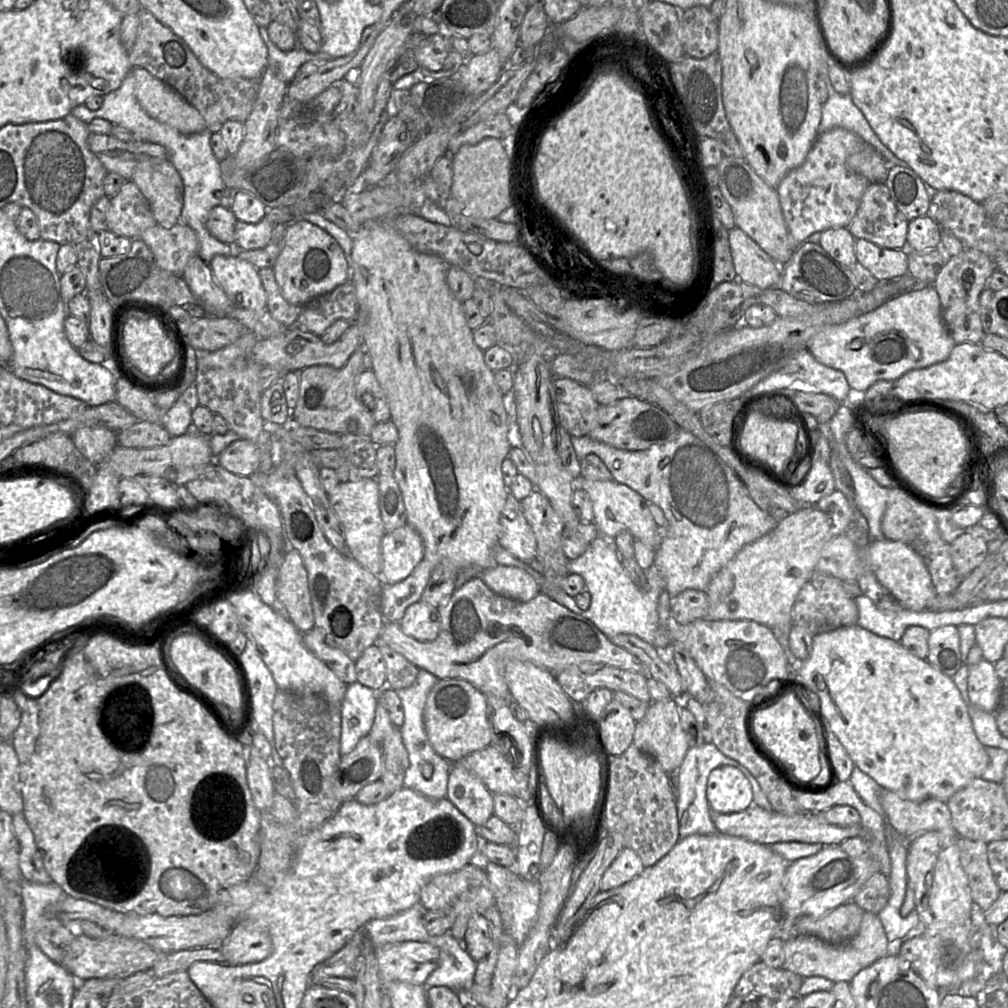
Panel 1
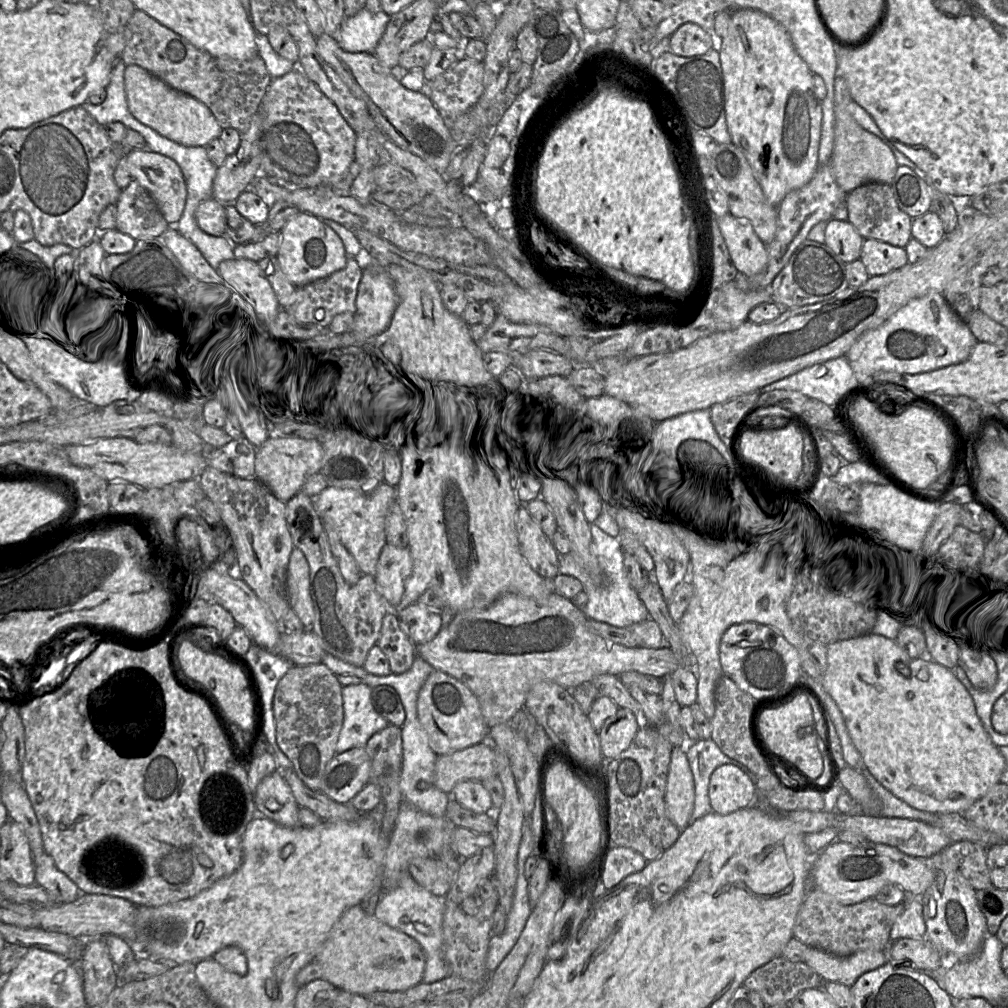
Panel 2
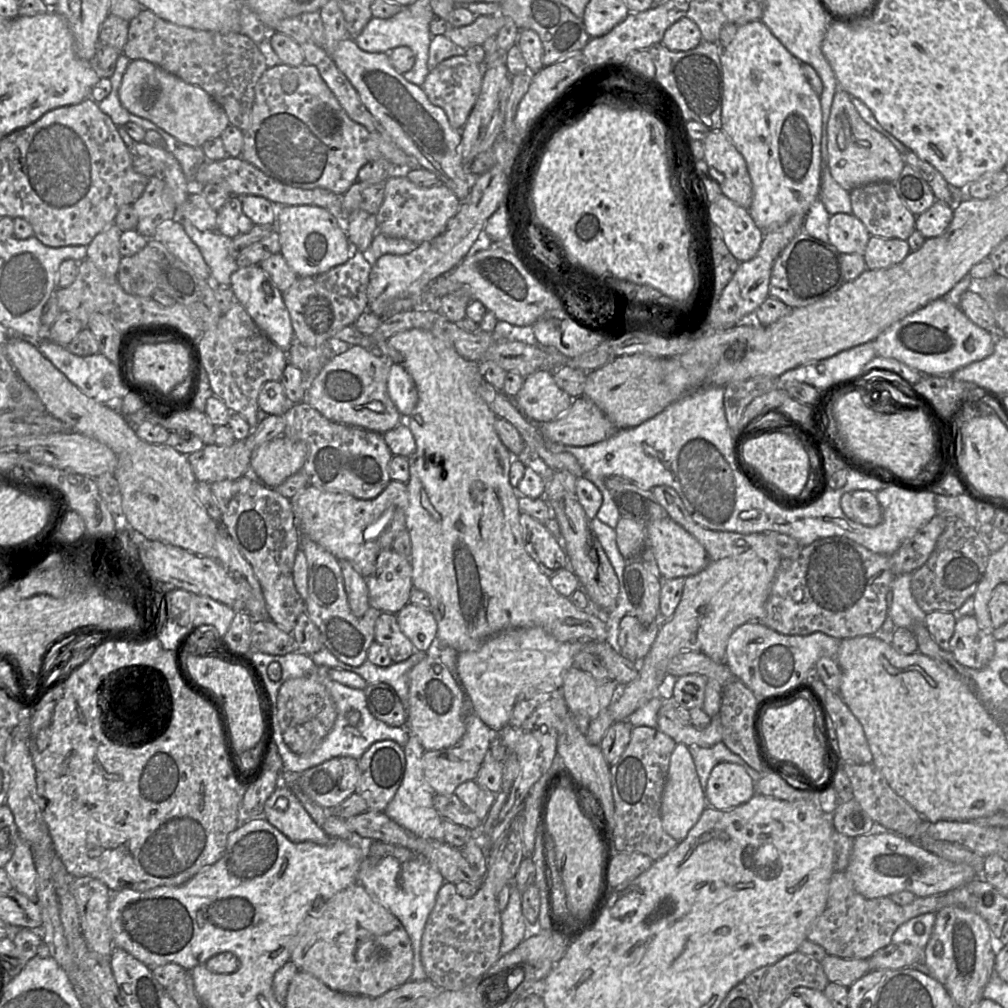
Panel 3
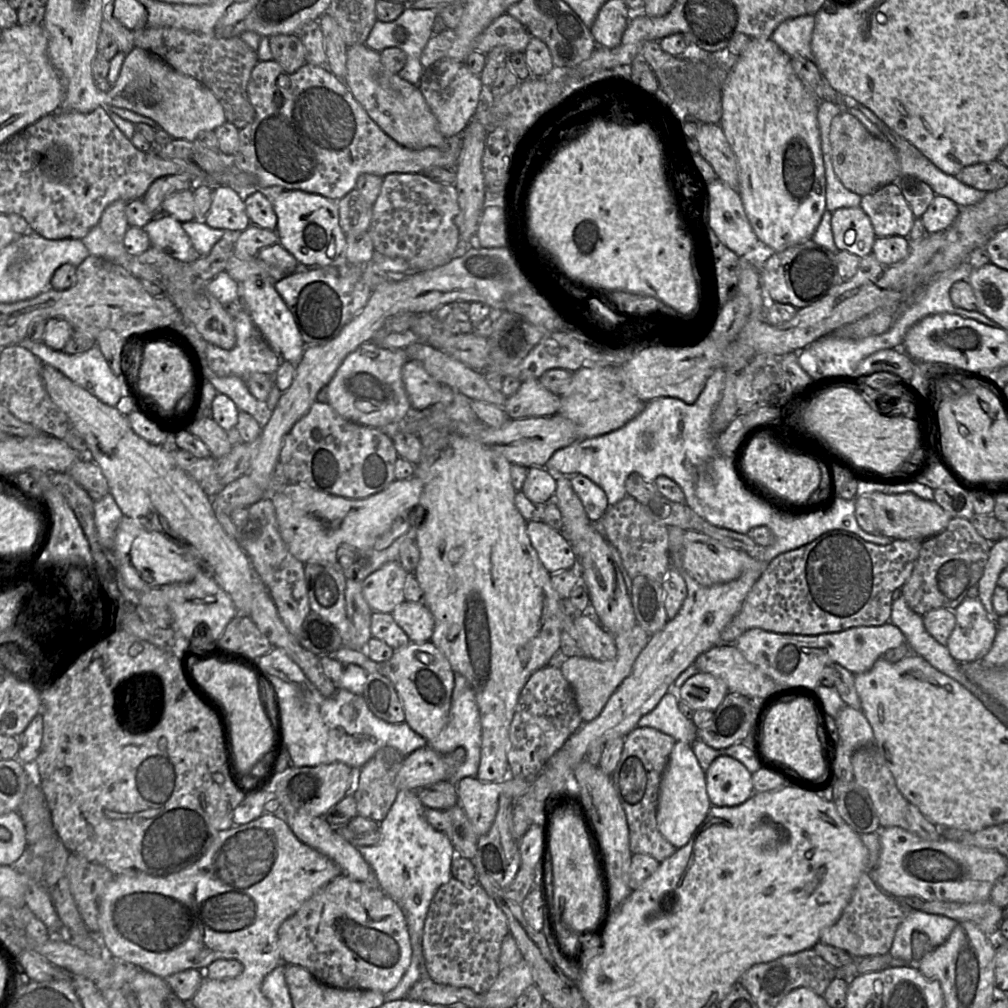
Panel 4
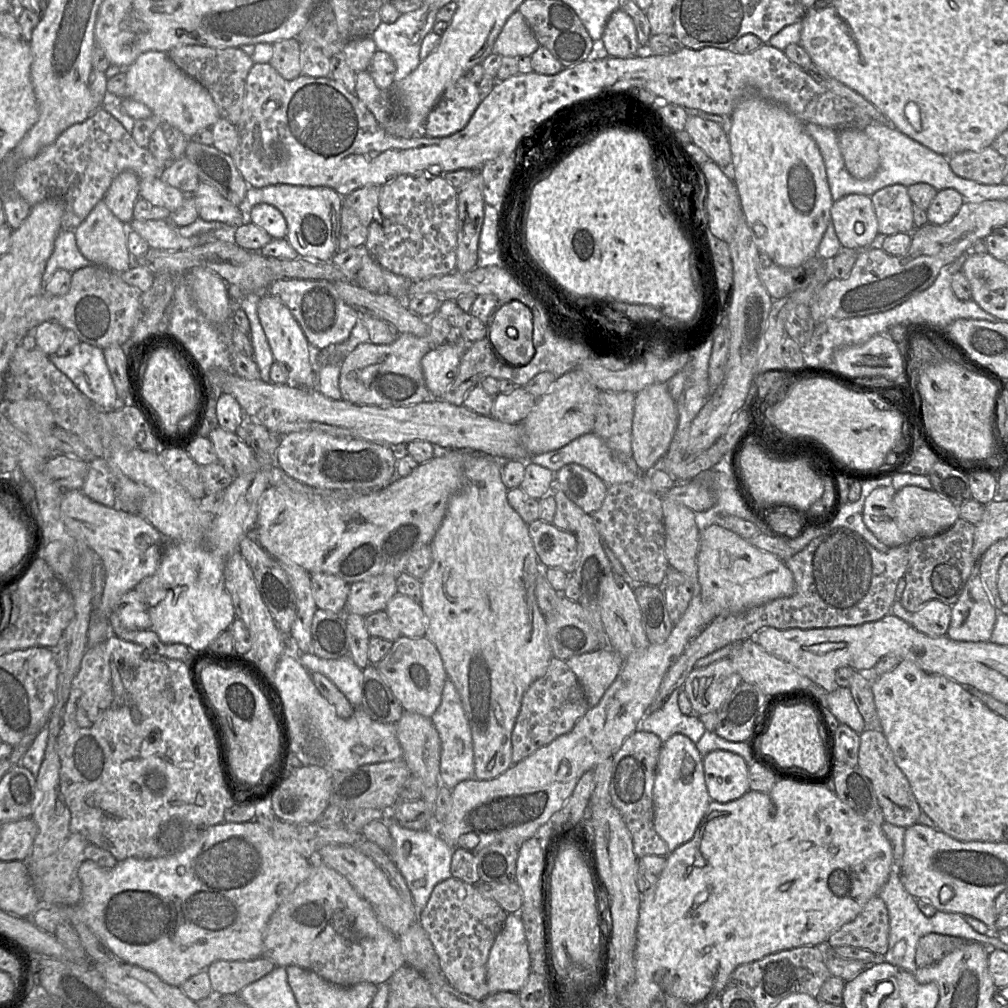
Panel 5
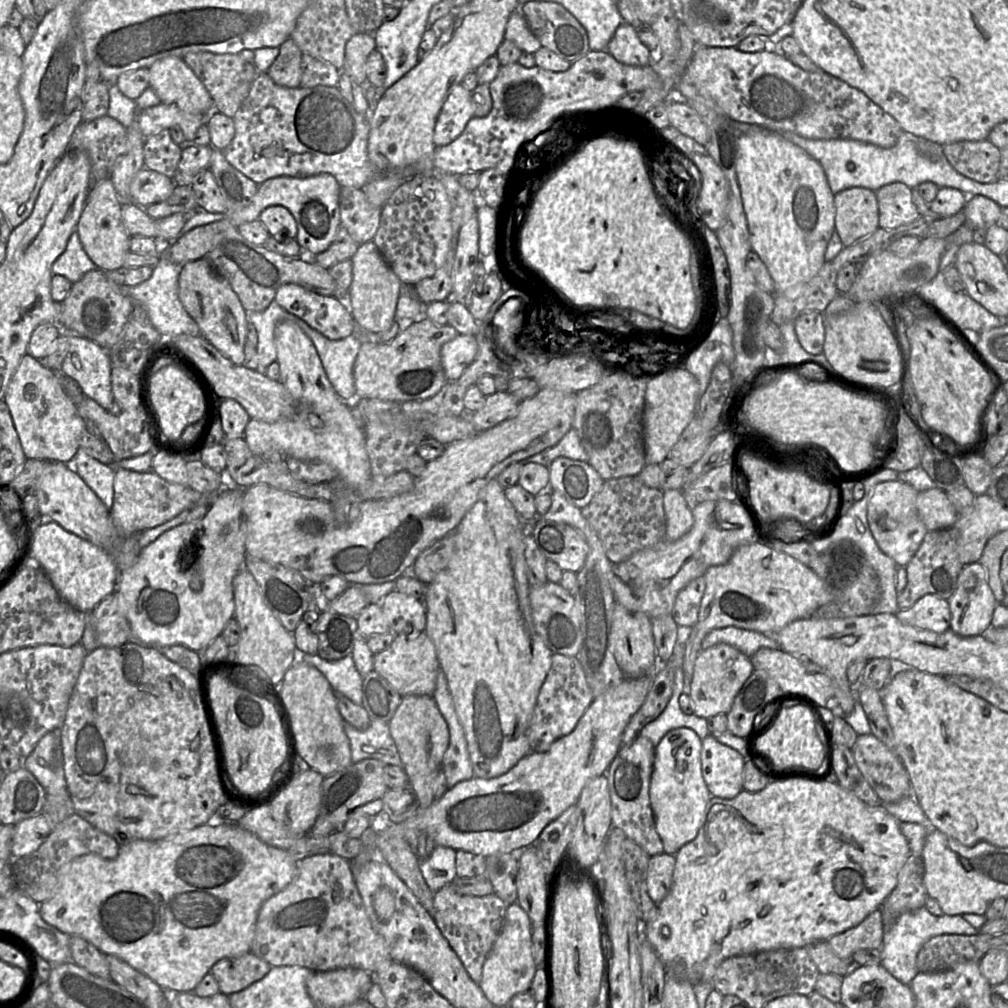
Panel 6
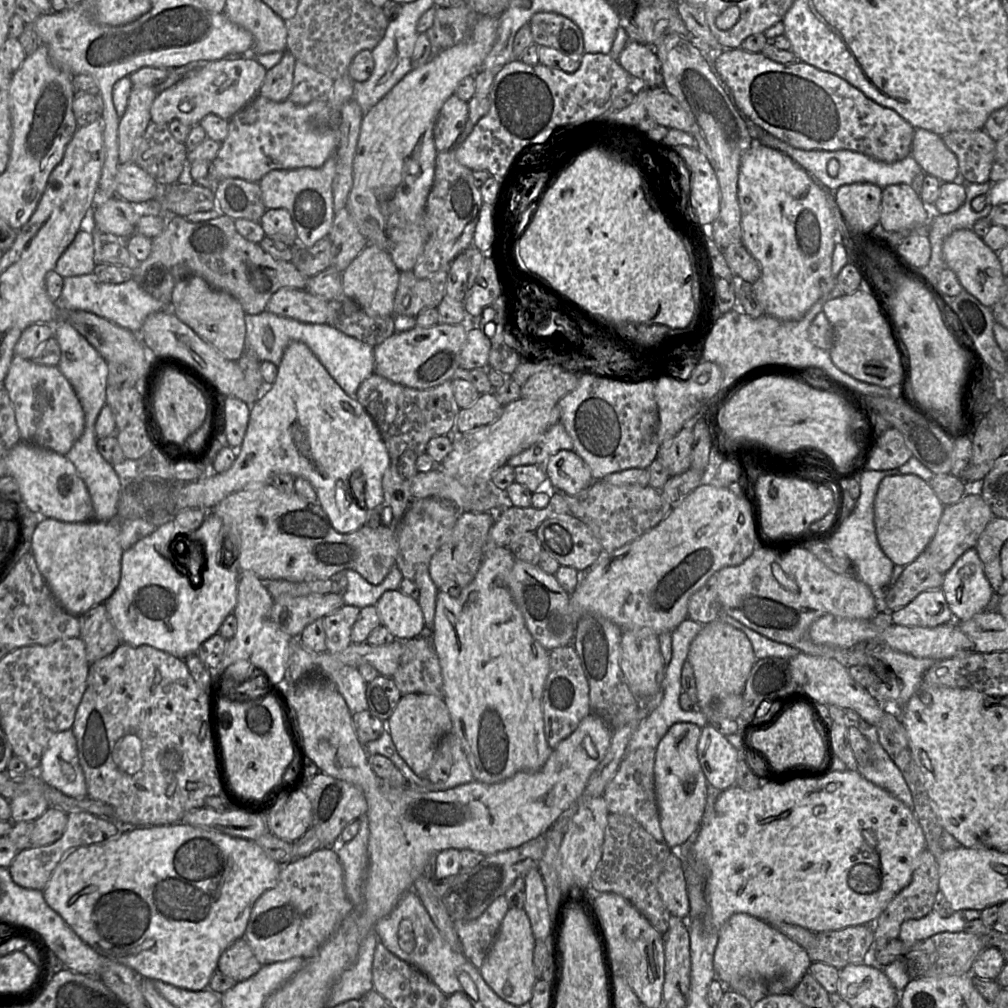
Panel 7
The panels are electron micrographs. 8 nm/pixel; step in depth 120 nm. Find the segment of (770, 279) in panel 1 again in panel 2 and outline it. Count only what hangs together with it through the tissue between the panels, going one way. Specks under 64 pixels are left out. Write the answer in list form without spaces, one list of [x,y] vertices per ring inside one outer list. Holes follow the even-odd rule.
[[[730,213],[719,217],[717,222],[738,272],[746,276],[760,273],[767,264],[768,253],[752,225]]]

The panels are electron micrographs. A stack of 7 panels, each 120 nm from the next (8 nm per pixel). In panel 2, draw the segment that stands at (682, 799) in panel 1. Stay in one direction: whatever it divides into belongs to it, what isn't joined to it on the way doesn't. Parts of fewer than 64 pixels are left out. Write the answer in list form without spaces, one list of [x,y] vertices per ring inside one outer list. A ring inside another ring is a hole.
[[[700,739],[688,742],[685,752],[693,774],[695,786],[694,808],[690,823],[712,812],[708,795],[710,776],[713,771],[725,764],[732,764],[745,772],[752,782],[757,784],[757,777],[742,763],[727,757],[712,740]]]

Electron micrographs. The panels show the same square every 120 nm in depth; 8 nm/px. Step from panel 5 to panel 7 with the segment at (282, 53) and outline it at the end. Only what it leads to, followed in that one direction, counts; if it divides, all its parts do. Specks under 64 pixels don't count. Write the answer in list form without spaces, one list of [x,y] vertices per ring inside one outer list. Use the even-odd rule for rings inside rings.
[[[286,49],[281,61],[267,70],[258,94],[275,102],[288,99],[293,86],[295,64],[295,56]]]

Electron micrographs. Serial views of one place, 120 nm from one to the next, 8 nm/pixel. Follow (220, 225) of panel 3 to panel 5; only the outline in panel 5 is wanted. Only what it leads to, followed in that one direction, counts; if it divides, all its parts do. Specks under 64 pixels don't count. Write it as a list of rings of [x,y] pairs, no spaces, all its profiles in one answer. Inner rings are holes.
[[[199,182],[193,192],[199,217],[204,221],[217,221],[230,227],[237,227],[244,221],[244,212],[223,197],[213,186]]]

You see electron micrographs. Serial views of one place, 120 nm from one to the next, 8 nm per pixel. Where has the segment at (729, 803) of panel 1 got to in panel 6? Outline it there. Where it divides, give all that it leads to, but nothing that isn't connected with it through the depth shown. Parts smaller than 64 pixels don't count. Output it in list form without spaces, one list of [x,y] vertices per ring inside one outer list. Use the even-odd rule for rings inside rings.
[[[712,734],[702,740],[701,770],[712,796],[732,799],[743,790],[746,758],[737,750],[720,743]]]

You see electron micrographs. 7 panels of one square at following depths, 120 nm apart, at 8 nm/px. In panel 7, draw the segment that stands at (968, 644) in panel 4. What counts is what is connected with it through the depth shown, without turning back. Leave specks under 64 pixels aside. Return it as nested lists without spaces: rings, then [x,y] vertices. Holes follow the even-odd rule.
[[[976,547],[965,551],[953,567],[944,575],[942,590],[953,614],[953,620],[962,622],[971,619],[976,614],[986,610],[994,593],[978,556]]]

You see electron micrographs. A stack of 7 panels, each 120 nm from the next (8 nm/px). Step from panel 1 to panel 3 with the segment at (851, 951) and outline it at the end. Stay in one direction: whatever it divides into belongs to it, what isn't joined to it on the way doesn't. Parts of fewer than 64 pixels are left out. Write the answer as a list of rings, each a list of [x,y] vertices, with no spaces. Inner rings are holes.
[[[827,955],[821,962],[829,982],[846,988],[871,971],[868,959],[843,959]]]

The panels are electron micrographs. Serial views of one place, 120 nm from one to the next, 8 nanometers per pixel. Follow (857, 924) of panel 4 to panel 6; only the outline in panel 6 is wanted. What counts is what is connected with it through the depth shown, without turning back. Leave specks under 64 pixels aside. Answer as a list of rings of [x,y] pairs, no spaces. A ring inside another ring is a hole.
[[[880,908],[867,915],[858,925],[827,939],[833,952],[841,959],[851,961],[855,951],[865,948],[881,948],[884,926]]]

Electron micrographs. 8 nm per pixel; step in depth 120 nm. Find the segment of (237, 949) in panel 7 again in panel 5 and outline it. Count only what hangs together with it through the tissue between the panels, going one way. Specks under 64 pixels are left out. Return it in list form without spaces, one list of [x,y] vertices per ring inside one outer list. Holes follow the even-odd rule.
[[[261,956],[249,961],[215,961],[206,972],[212,991],[238,994],[248,984],[270,973],[275,966],[270,959]]]

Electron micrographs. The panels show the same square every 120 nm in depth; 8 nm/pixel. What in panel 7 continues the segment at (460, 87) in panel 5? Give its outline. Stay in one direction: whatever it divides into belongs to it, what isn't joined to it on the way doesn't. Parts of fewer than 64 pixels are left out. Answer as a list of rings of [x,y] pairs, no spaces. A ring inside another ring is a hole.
[[[455,94],[451,95],[441,107],[434,125],[433,138],[438,152],[455,148],[467,119],[468,103]]]

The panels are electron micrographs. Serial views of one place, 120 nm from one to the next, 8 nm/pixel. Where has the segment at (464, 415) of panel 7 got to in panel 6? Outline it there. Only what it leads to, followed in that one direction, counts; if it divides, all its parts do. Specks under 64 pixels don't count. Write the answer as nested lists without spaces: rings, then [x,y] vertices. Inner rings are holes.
[[[496,391],[492,395],[486,396],[484,406],[469,413],[469,417],[476,431],[482,432],[514,416],[519,403],[507,391]]]

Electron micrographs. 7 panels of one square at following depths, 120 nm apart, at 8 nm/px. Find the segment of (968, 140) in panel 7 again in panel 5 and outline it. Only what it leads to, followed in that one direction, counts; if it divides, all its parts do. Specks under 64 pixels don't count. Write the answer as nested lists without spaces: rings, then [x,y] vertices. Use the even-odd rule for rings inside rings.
[[[992,146],[981,151],[963,151],[948,157],[952,171],[965,179],[985,185],[1003,183],[1006,160]]]

